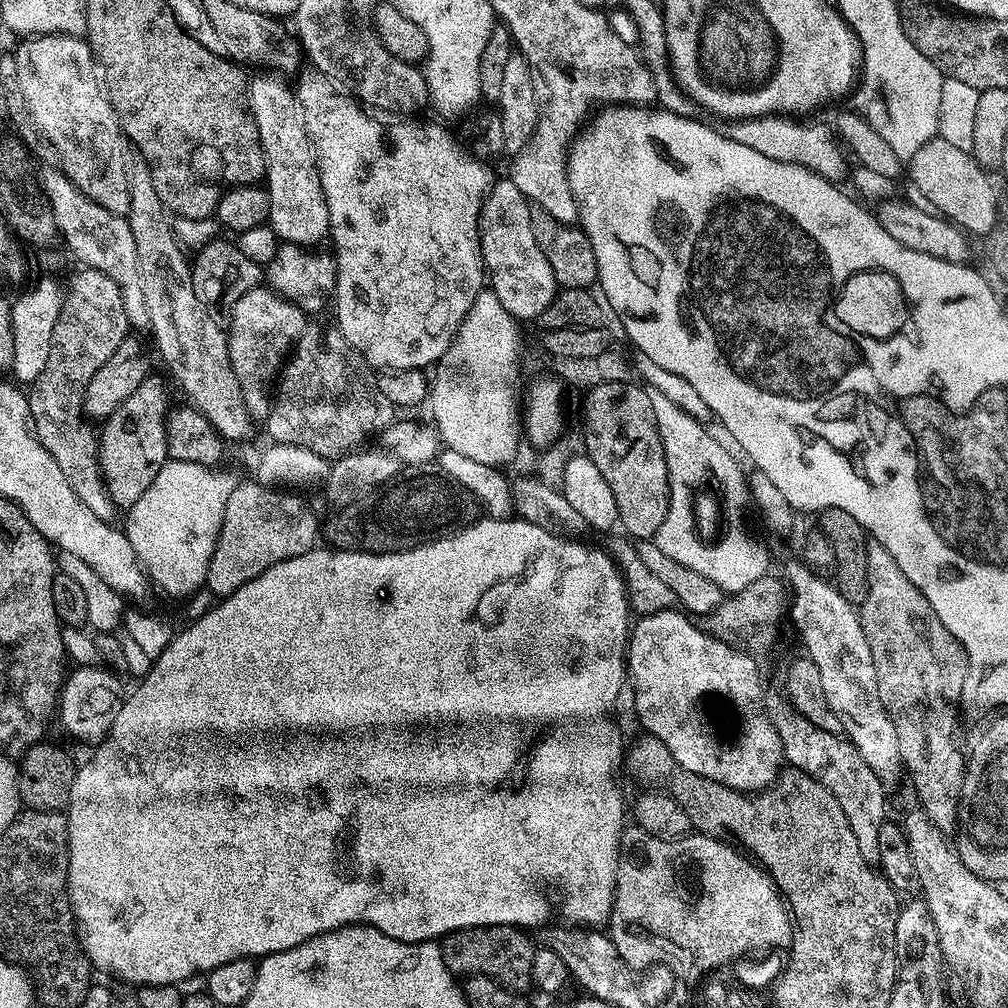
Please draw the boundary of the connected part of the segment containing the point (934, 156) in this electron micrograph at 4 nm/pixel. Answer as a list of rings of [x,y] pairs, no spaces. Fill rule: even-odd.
[[[933,136],[909,157],[906,172],[909,172],[917,192],[926,200],[924,202],[957,227],[977,236],[989,235],[995,229],[998,195],[990,187],[985,169],[977,167],[969,153],[956,148],[942,137]]]

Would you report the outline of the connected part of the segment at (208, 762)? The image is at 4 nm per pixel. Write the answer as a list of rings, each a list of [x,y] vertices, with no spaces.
[[[483,518],[483,519],[484,519],[484,520],[480,520],[480,521],[478,521],[478,522],[477,522],[477,524],[472,524],[472,525],[470,525],[470,526],[469,526],[469,528],[468,528],[468,525],[467,525],[467,526],[464,526],[464,527],[461,527],[461,529],[460,529],[460,531],[458,531],[458,532],[453,532],[453,533],[452,533],[452,535],[450,535],[450,536],[445,536],[445,537],[444,537],[444,539],[442,539],[442,540],[433,540],[433,541],[431,541],[431,542],[429,542],[429,543],[426,543],[426,544],[419,544],[419,545],[418,545],[418,546],[417,546],[417,547],[416,547],[416,548],[411,548],[411,549],[410,549],[410,550],[406,550],[406,551],[405,551],[405,552],[382,552],[382,553],[379,553],[379,552],[362,552],[362,551],[359,551],[359,552],[341,552],[341,551],[339,551],[339,550],[333,550],[333,552],[331,552],[331,550],[330,550],[330,549],[328,549],[328,548],[320,548],[320,547],[321,547],[321,546],[316,546],[316,547],[313,547],[313,549],[312,549],[312,551],[311,551],[311,552],[307,552],[307,553],[306,553],[306,554],[298,554],[298,558],[290,558],[290,559],[289,559],[289,560],[283,560],[283,561],[282,561],[282,562],[278,562],[278,563],[277,563],[277,564],[275,564],[275,565],[274,565],[274,566],[270,566],[270,567],[269,567],[269,568],[268,568],[268,569],[266,569],[266,571],[265,571],[265,572],[263,572],[263,573],[262,573],[262,574],[261,574],[261,575],[260,575],[260,576],[256,576],[256,577],[255,577],[255,578],[254,578],[254,579],[253,579],[253,580],[248,580],[248,581],[247,581],[247,582],[245,582],[245,583],[244,583],[244,585],[242,585],[242,586],[241,586],[241,587],[240,587],[240,588],[239,588],[239,589],[238,589],[238,590],[234,590],[234,594],[230,594],[230,595],[229,595],[229,596],[225,596],[225,597],[223,597],[223,599],[221,599],[221,600],[220,600],[220,601],[219,601],[219,602],[217,602],[217,603],[215,603],[215,604],[214,604],[214,606],[213,606],[213,608],[212,608],[212,609],[210,609],[210,610],[209,610],[209,612],[208,612],[208,613],[206,613],[206,614],[204,614],[204,615],[203,615],[203,616],[202,616],[202,617],[200,617],[200,618],[198,618],[198,619],[197,619],[197,620],[192,620],[192,621],[191,621],[191,623],[189,623],[189,624],[188,624],[188,625],[190,625],[190,626],[189,626],[189,628],[184,628],[184,629],[182,629],[182,630],[181,630],[181,632],[180,632],[180,633],[178,633],[178,631],[177,631],[177,632],[176,632],[176,633],[175,633],[175,635],[173,635],[173,636],[172,636],[172,637],[171,637],[171,640],[170,640],[170,642],[169,642],[169,644],[168,644],[168,645],[167,645],[167,646],[166,646],[166,648],[165,648],[165,649],[164,649],[164,650],[163,650],[163,652],[162,652],[162,654],[161,654],[161,655],[160,655],[160,656],[159,656],[159,657],[157,657],[157,658],[156,658],[156,659],[153,659],[153,660],[152,660],[152,661],[151,661],[151,664],[150,664],[150,666],[152,666],[152,669],[150,669],[150,670],[149,670],[149,672],[148,672],[148,673],[146,673],[146,674],[145,674],[145,676],[144,676],[144,681],[142,681],[142,682],[141,682],[141,684],[140,684],[140,685],[138,685],[138,686],[137,686],[137,688],[136,688],[136,689],[134,689],[134,690],[133,690],[133,692],[132,692],[132,689],[131,689],[131,691],[129,691],[129,692],[128,692],[128,693],[127,693],[127,696],[126,696],[126,699],[125,699],[125,702],[124,702],[124,705],[123,705],[123,706],[122,706],[122,710],[118,710],[118,718],[114,718],[114,726],[110,726],[110,730],[109,730],[109,731],[108,731],[108,734],[107,734],[107,736],[105,736],[105,737],[104,737],[104,739],[103,739],[103,740],[101,740],[101,741],[100,741],[100,743],[99,743],[99,744],[97,744],[97,745],[95,745],[95,748],[94,748],[94,751],[93,751],[93,752],[96,752],[96,753],[94,753],[94,754],[93,754],[93,756],[92,756],[92,757],[90,757],[90,758],[89,758],[89,760],[88,760],[88,761],[86,761],[86,762],[85,762],[85,764],[84,764],[84,765],[83,765],[83,764],[82,764],[82,763],[81,763],[81,764],[80,764],[80,765],[79,765],[79,767],[77,767],[77,770],[76,770],[76,777],[75,777],[75,778],[74,778],[74,782],[73,782],[73,783],[72,783],[72,789],[71,789],[71,790],[70,790],[70,798],[69,798],[69,799],[68,799],[68,807],[67,807],[67,809],[66,809],[66,815],[67,815],[67,817],[68,817],[68,897],[69,897],[69,898],[70,898],[70,902],[71,902],[71,903],[72,903],[72,913],[73,913],[73,914],[74,914],[74,915],[75,915],[75,916],[76,916],[76,930],[77,930],[77,933],[78,933],[78,935],[79,935],[79,938],[80,938],[80,944],[81,944],[81,945],[82,945],[82,946],[83,946],[83,948],[84,948],[84,952],[85,952],[85,953],[86,953],[86,955],[88,955],[88,963],[89,963],[89,964],[91,964],[91,965],[92,965],[92,967],[93,967],[93,969],[96,969],[96,970],[99,970],[99,971],[100,971],[100,968],[101,968],[101,970],[102,970],[102,971],[104,971],[104,972],[109,972],[109,974],[110,974],[110,975],[112,975],[112,976],[117,976],[117,978],[118,978],[118,979],[120,979],[120,980],[125,980],[125,982],[126,982],[126,983],[128,983],[128,984],[136,984],[136,985],[135,985],[135,986],[143,986],[143,985],[146,985],[146,984],[175,984],[175,985],[177,985],[177,986],[180,986],[180,985],[183,985],[183,983],[182,983],[182,982],[183,982],[183,980],[188,980],[188,979],[190,979],[190,978],[191,978],[191,976],[196,976],[196,975],[198,975],[198,974],[199,974],[199,972],[201,972],[201,974],[207,974],[207,973],[210,973],[210,972],[213,972],[213,970],[215,970],[215,968],[217,968],[217,967],[218,967],[218,966],[222,966],[222,965],[223,965],[223,964],[225,964],[225,963],[226,963],[226,962],[234,962],[234,961],[235,961],[235,960],[239,960],[239,959],[241,959],[241,958],[263,958],[263,957],[265,957],[265,956],[268,956],[268,955],[269,955],[269,954],[270,954],[270,953],[271,953],[271,952],[281,952],[281,951],[282,951],[282,950],[290,950],[290,949],[291,949],[291,948],[293,948],[293,947],[294,947],[294,946],[298,946],[298,945],[299,945],[299,944],[300,944],[300,943],[301,943],[301,942],[303,942],[303,941],[304,941],[304,940],[309,940],[309,939],[310,939],[310,938],[311,938],[311,937],[312,937],[312,936],[321,936],[321,934],[323,934],[323,933],[324,933],[324,932],[333,932],[333,930],[334,930],[334,929],[336,929],[336,928],[343,928],[343,927],[345,927],[345,926],[347,926],[347,925],[349,925],[349,924],[369,924],[369,926],[370,926],[370,927],[371,927],[371,928],[377,928],[377,929],[378,929],[378,930],[382,930],[382,934],[386,934],[386,935],[387,935],[387,936],[389,936],[389,937],[390,937],[390,938],[394,938],[394,939],[395,939],[395,940],[397,940],[397,941],[398,941],[398,942],[410,942],[410,943],[411,943],[411,944],[417,944],[417,943],[418,943],[418,942],[422,942],[422,941],[423,941],[423,940],[430,940],[430,941],[435,941],[435,940],[436,940],[436,939],[437,939],[437,938],[443,938],[443,937],[445,937],[445,936],[447,936],[447,933],[446,933],[446,932],[445,932],[445,931],[444,931],[444,928],[448,928],[448,929],[449,929],[449,930],[450,930],[450,931],[451,931],[451,932],[457,932],[457,931],[458,931],[458,927],[456,927],[456,924],[460,924],[460,925],[462,925],[462,927],[463,927],[463,928],[473,928],[473,927],[474,927],[474,926],[486,926],[486,925],[487,925],[487,924],[510,924],[510,925],[513,925],[513,926],[515,926],[515,927],[517,927],[517,928],[519,928],[519,929],[521,929],[521,930],[532,930],[532,929],[535,929],[535,928],[536,928],[536,927],[537,927],[537,926],[540,926],[540,925],[543,925],[543,924],[544,924],[544,923],[545,923],[545,920],[546,920],[546,919],[544,919],[544,900],[543,900],[543,898],[542,898],[542,897],[540,897],[540,884],[557,884],[557,886],[558,886],[558,887],[560,887],[560,892],[561,892],[561,894],[562,894],[562,895],[564,895],[564,908],[565,908],[565,910],[566,910],[566,911],[568,911],[568,912],[569,912],[569,914],[570,914],[570,915],[572,915],[572,916],[585,916],[585,918],[586,918],[586,919],[588,919],[588,920],[604,920],[604,922],[608,922],[608,921],[611,921],[611,919],[612,919],[612,903],[613,903],[613,902],[614,902],[614,898],[615,898],[615,897],[616,897],[616,871],[617,871],[617,870],[618,870],[618,858],[619,858],[619,857],[620,857],[620,833],[621,833],[621,832],[623,832],[623,831],[624,831],[624,829],[625,829],[625,827],[626,827],[626,821],[624,821],[624,816],[625,816],[625,820],[626,820],[626,804],[625,804],[625,808],[624,808],[624,800],[623,800],[623,798],[622,798],[622,797],[620,797],[620,796],[619,796],[619,794],[618,794],[618,793],[616,793],[616,752],[620,752],[620,753],[623,753],[623,752],[624,752],[624,751],[625,751],[625,748],[626,748],[626,740],[623,740],[623,738],[622,738],[622,737],[620,737],[620,736],[616,736],[616,724],[615,724],[615,722],[614,722],[614,721],[612,721],[612,720],[608,720],[608,711],[610,711],[610,710],[611,710],[611,708],[612,708],[612,703],[614,703],[614,702],[615,702],[615,700],[616,700],[616,688],[620,688],[620,687],[622,687],[622,686],[623,686],[623,684],[624,684],[624,687],[625,687],[625,684],[626,684],[626,649],[627,649],[627,647],[628,647],[628,638],[629,638],[629,635],[630,635],[630,619],[629,619],[629,620],[628,620],[628,616],[629,616],[629,617],[630,617],[630,609],[629,609],[629,606],[628,606],[628,598],[627,598],[627,596],[625,596],[625,594],[624,594],[624,578],[623,578],[623,576],[621,576],[621,575],[620,575],[620,573],[619,573],[619,572],[617,572],[617,571],[616,571],[616,569],[615,569],[615,567],[614,567],[614,565],[613,565],[613,563],[612,563],[612,560],[611,560],[611,557],[610,557],[610,556],[609,556],[609,555],[608,555],[608,553],[607,553],[607,551],[604,551],[604,550],[601,550],[601,549],[600,549],[600,552],[599,552],[599,550],[598,550],[598,549],[596,549],[596,548],[587,548],[587,546],[586,546],[586,545],[584,545],[584,544],[580,544],[580,543],[584,543],[584,542],[577,542],[577,541],[576,541],[576,540],[575,540],[575,539],[572,539],[572,538],[565,538],[565,537],[563,537],[563,536],[556,536],[556,535],[555,535],[555,534],[554,534],[554,533],[553,533],[553,532],[547,532],[547,531],[546,531],[546,530],[542,530],[542,526],[534,526],[534,525],[533,525],[533,524],[531,524],[531,523],[530,523],[530,522],[526,522],[526,521],[525,521],[525,520],[522,520],[522,519],[519,519],[519,518],[507,518],[507,519],[491,519],[491,518]]]

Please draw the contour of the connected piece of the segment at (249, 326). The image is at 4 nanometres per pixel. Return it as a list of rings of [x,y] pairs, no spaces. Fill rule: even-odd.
[[[267,286],[251,288],[242,294],[242,298],[238,298],[238,302],[234,302],[226,325],[230,366],[234,366],[234,374],[238,378],[249,417],[267,417],[270,411],[268,387],[271,384],[273,387],[305,323],[306,314],[303,310]]]

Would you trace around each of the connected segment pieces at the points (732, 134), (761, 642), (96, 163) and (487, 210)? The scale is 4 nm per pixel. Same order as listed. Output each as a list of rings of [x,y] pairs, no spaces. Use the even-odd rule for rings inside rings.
[[[754,116],[750,120],[738,120],[729,123],[726,135],[734,142],[742,142],[742,146],[750,146],[758,154],[766,158],[774,158],[774,162],[797,164],[809,168],[814,174],[833,182],[840,182],[850,172],[850,165],[844,161],[845,149],[834,131],[828,124],[794,124],[790,118],[775,116]]]
[[[772,574],[750,582],[737,592],[725,595],[721,604],[703,617],[702,627],[708,635],[726,642],[739,652],[746,652],[753,658],[760,658],[776,644],[780,636],[780,623],[785,623],[790,612],[790,592],[783,579],[775,580]]]
[[[33,36],[19,43],[14,53],[22,97],[30,118],[40,120],[36,128],[41,137],[52,143],[60,159],[59,171],[64,172],[86,198],[98,202],[98,206],[106,206],[110,214],[127,217],[129,149],[92,47],[87,39],[78,36]]]
[[[504,178],[493,183],[484,198],[484,205],[480,207],[480,254],[490,277],[491,291],[495,292],[498,302],[506,306],[509,314],[520,322],[535,321],[542,310],[550,306],[558,291],[554,270],[534,242],[531,218],[524,210],[529,204],[512,179]]]

